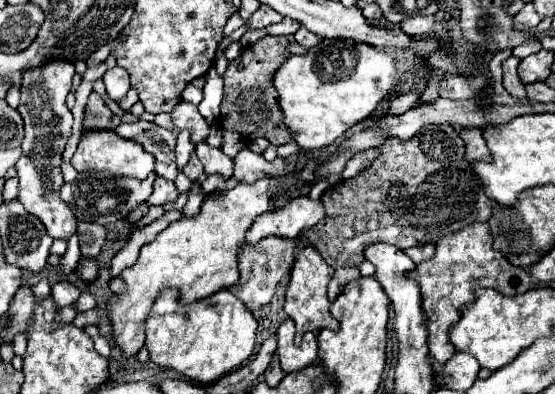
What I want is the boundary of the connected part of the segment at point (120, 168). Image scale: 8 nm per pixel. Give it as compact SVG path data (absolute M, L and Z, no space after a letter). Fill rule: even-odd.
M86 131L78 143L78 149L72 157L72 165L78 173L90 171L108 171L118 177L134 177L144 181L150 173L154 173L154 155L146 153L138 143L120 139L112 131Z

